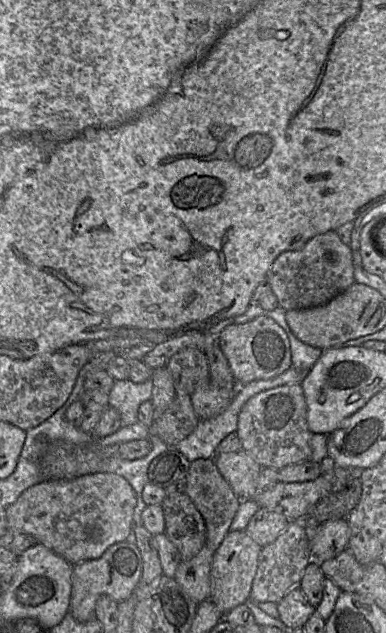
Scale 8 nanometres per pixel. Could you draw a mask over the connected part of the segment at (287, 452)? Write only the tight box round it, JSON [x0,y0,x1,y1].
[237,384,312,469]

